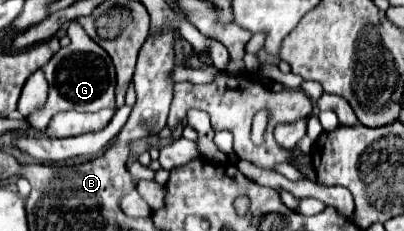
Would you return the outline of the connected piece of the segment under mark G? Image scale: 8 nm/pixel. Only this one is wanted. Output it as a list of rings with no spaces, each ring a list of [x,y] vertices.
[[[77,21],[69,23],[67,35],[71,39],[71,45],[59,49],[55,57],[51,57],[47,65],[43,65],[45,77],[49,81],[49,97],[43,111],[27,119],[35,129],[45,129],[53,115],[61,111],[95,113],[105,107],[115,109],[115,67],[111,57],[85,33],[85,29]]]

